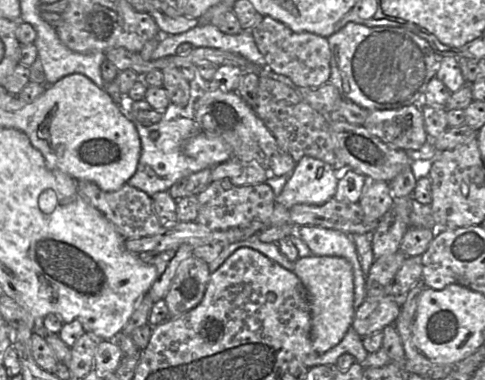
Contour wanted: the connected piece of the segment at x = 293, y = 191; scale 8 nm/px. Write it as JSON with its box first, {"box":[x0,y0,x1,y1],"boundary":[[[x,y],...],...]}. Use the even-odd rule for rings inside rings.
{"box":[275,156,338,208],"boundary":[[[304,156],[290,173],[275,203],[290,208],[296,204],[322,205],[334,197],[338,179],[326,162]]]}

